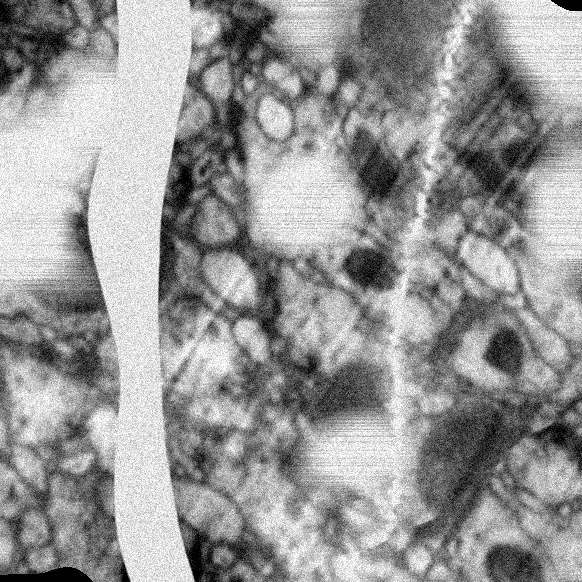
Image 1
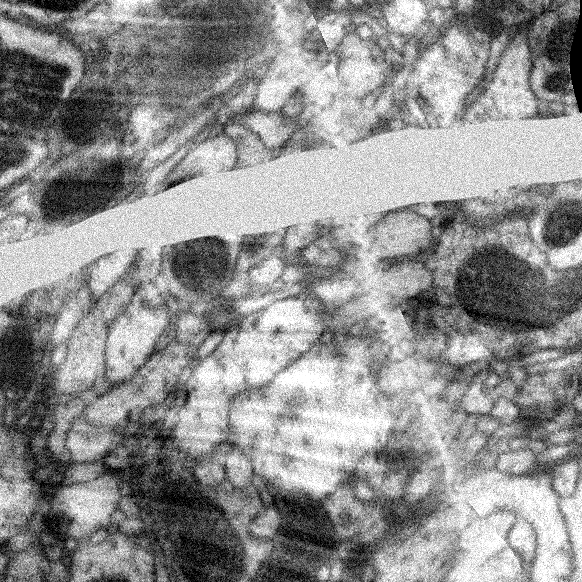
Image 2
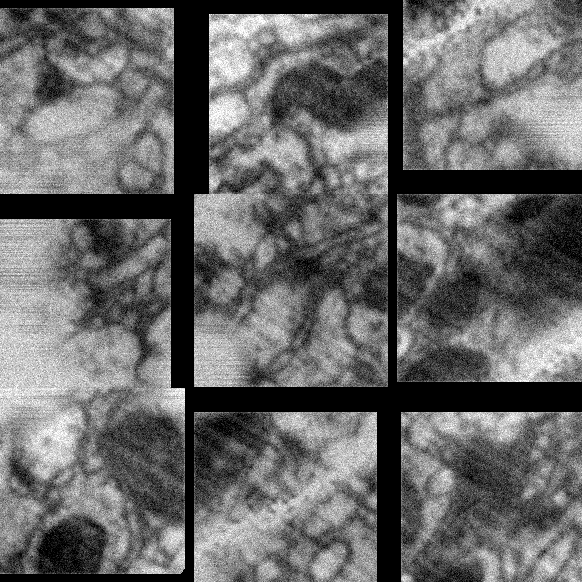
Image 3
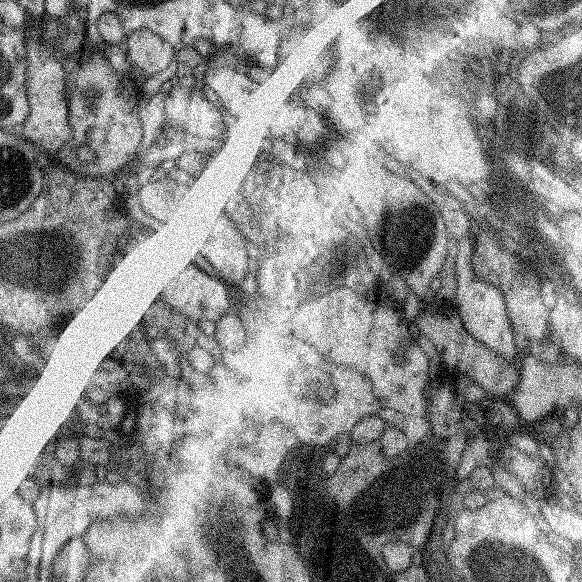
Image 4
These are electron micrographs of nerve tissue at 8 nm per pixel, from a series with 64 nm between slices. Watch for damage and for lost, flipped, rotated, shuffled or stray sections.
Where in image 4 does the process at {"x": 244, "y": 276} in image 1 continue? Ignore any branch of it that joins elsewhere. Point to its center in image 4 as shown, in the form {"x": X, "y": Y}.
{"x": 188, "y": 291}

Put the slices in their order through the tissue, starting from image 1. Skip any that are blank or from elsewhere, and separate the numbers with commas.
1, 3, 2, 4

